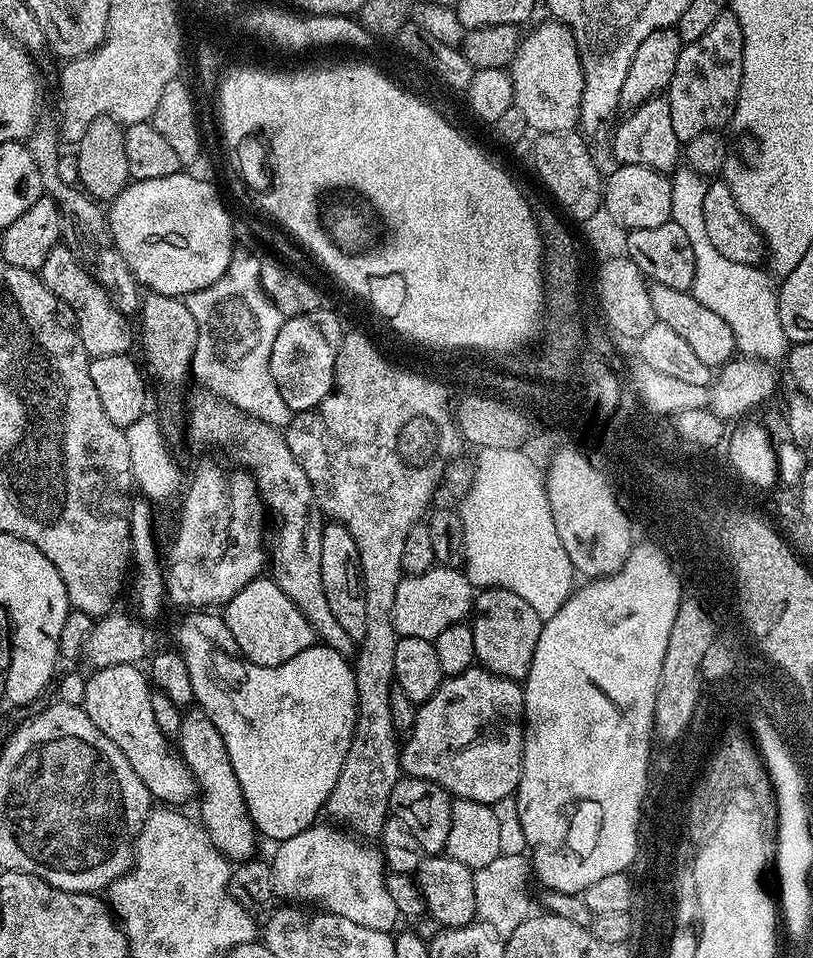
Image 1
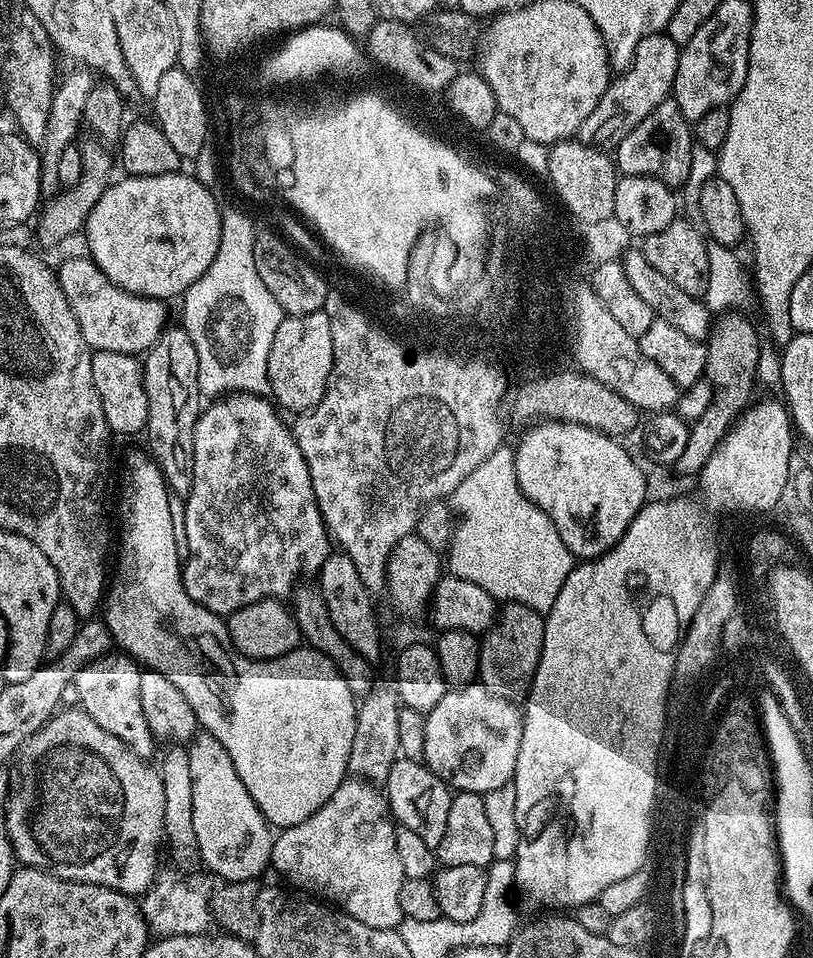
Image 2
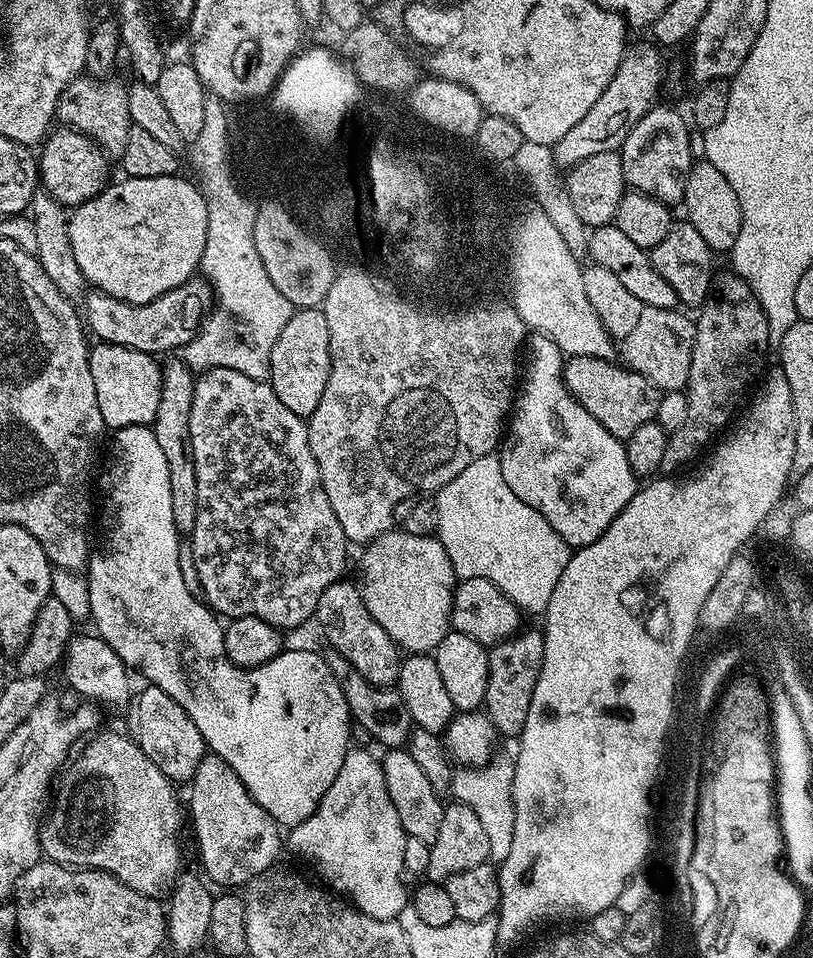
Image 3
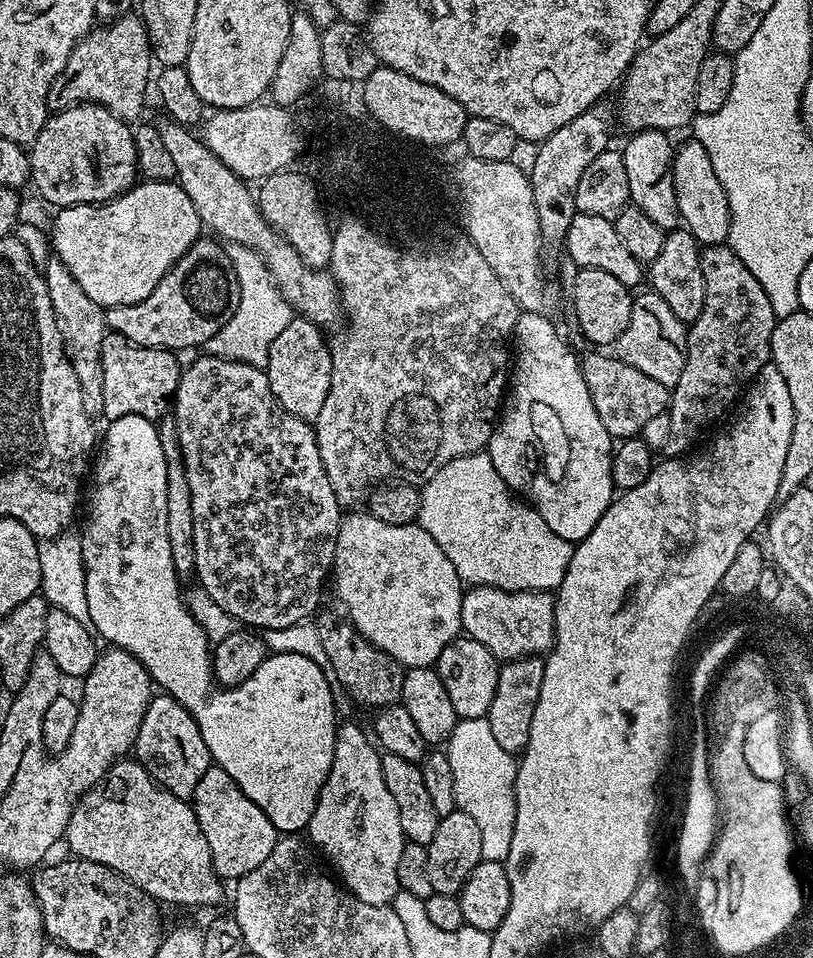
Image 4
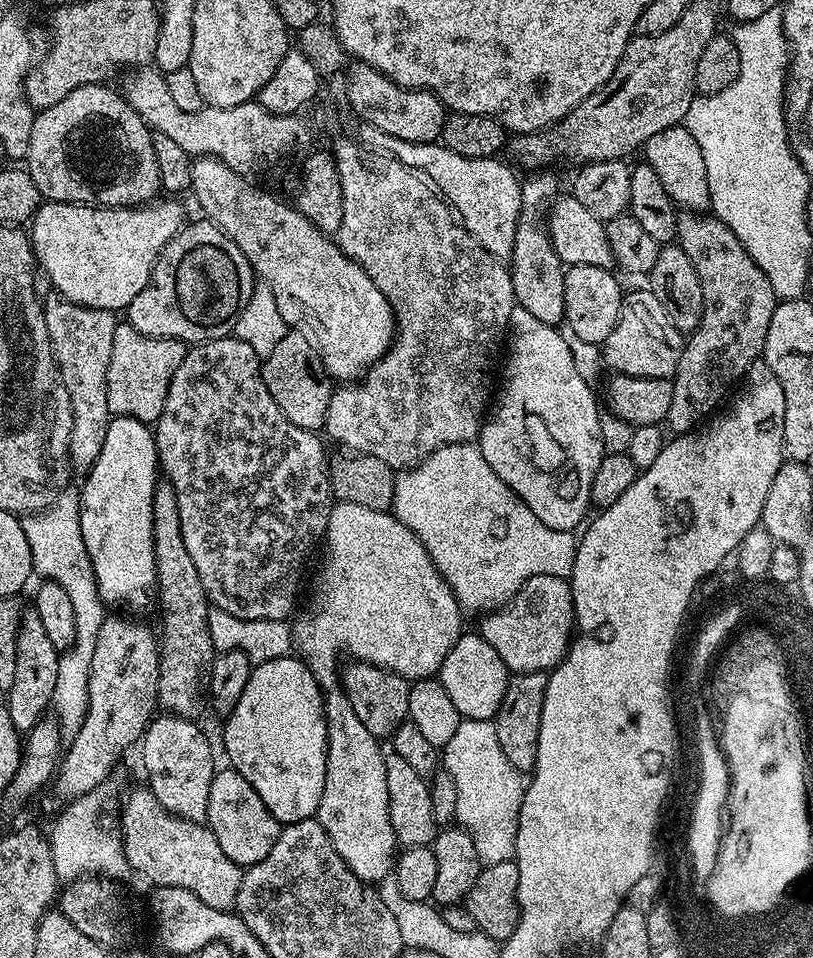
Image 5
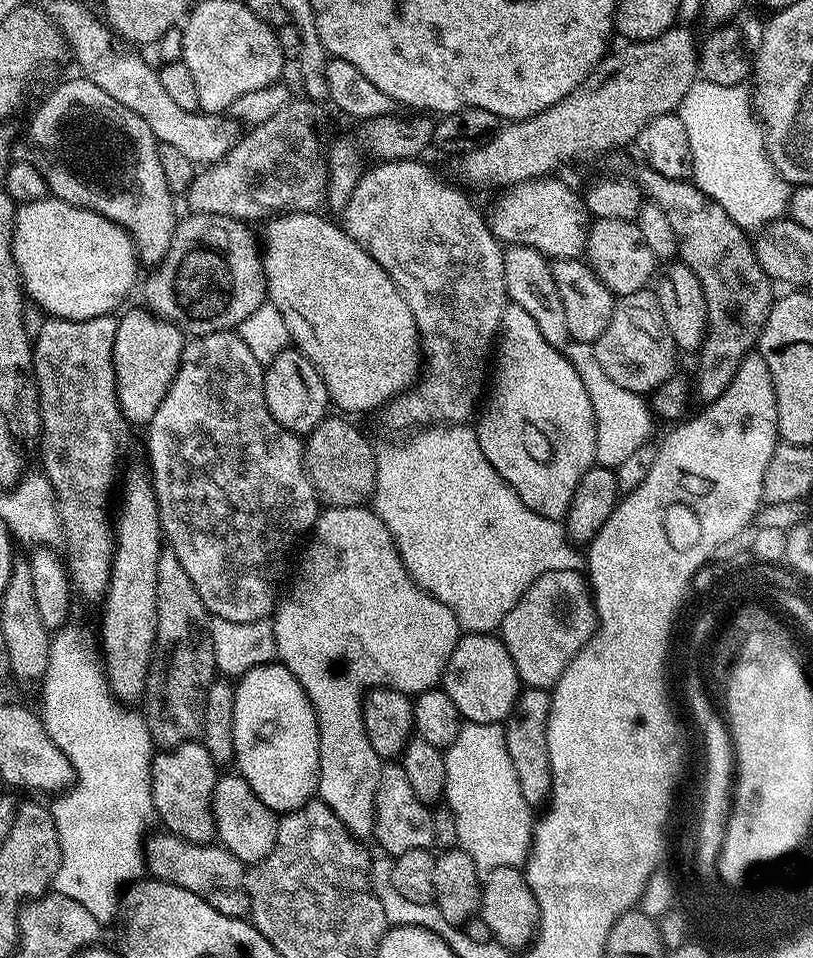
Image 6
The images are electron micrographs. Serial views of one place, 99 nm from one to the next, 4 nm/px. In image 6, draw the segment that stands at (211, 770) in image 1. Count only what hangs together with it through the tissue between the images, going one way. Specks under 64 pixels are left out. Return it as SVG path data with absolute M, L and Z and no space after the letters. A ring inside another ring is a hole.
M221 775L217 779L212 791L212 813L216 823L216 834L219 843L234 858L238 858L241 864L251 866L264 860L270 854L274 842L278 838L278 826L280 825L277 813L271 812L250 790L250 786L239 776Z

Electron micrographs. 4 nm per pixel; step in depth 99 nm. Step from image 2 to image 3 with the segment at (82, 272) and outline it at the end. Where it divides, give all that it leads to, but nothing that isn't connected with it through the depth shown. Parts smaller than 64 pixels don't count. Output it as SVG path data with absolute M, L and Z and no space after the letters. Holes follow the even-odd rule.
M193 278L145 304L131 304L99 290L89 291L82 300L82 316L87 331L93 337L96 335L97 341L161 354L160 352L168 352L171 348L183 349L185 344L192 341L212 311L213 303L211 283L204 278Z

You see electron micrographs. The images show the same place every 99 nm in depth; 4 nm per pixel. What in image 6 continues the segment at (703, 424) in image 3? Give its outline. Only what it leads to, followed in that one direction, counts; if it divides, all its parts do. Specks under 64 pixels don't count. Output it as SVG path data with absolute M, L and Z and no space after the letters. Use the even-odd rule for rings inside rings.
M647 166L641 169L634 176L640 191L651 203L662 206L678 238L679 259L694 270L706 294L708 335L698 353L700 369L694 375L694 392L699 399L701 396L701 401L711 402L728 389L730 382L734 382L738 366L742 366L745 356L759 345L774 303L774 284L758 262L749 233L739 228L714 198L688 180L666 178L666 174L658 174L658 170Z

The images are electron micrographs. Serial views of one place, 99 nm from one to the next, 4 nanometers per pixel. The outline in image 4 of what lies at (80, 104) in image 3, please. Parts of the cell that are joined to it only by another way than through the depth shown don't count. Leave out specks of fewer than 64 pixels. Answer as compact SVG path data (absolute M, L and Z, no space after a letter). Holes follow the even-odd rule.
M129 14L107 26L97 27L76 43L62 74L58 74L50 86L48 107L58 113L77 104L103 104L120 120L136 122L141 119L144 95L150 92L153 76L154 61L148 31L139 15Z

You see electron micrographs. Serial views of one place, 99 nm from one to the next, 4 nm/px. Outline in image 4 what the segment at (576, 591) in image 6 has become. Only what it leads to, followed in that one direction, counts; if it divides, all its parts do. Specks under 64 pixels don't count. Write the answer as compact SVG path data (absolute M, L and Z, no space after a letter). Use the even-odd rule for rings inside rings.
M477 584L469 587L462 598L463 635L482 642L486 650L496 655L497 661L517 660L523 656L544 656L556 641L556 602L552 592L503 592Z

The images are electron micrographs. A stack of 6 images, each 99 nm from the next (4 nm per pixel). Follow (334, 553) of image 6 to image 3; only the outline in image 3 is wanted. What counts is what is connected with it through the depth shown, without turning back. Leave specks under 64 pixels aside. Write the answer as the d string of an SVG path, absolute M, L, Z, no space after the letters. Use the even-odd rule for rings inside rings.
M393 530L383 532L379 538L373 540L371 544L363 549L364 557L360 560L360 580L358 579L358 587L362 598L366 602L366 610L370 610L370 614L374 618L374 622L378 622L378 626L382 626L382 630L386 630L386 634L390 634L390 638L405 653L408 654L432 654L435 653L438 642L442 642L442 638L446 638L446 634L450 631L452 623L452 595L456 592L458 577L454 566L450 562L450 558L446 554L446 550L442 546L442 542L435 535L419 536L418 534L410 534L403 530ZM349 747L338 775L334 782L330 782L330 790L322 794L322 802L318 802L314 814L310 814L306 822L296 824L287 833L286 844L298 855L305 856L316 867L317 874L325 880L323 883L333 893L347 900L353 908L362 914L370 914L370 918L395 920L410 904L409 889L404 889L404 855L408 837L404 835L402 822L398 822L398 810L394 810L394 802L390 802L390 790L386 790L386 778L382 774L378 756L356 747Z

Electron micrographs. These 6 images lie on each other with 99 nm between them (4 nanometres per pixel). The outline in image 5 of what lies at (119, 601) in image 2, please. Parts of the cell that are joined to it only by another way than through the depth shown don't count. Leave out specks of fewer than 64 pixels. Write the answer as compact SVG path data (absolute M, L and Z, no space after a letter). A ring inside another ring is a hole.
M118 416L108 421L106 438L102 442L102 450L98 450L98 458L91 468L87 469L84 488L79 489L80 494L80 521L82 522L82 542L86 542L86 554L92 563L94 578L98 586L98 594L105 605L112 606L121 600L128 608L144 608L153 603L156 590L156 559L154 558L154 490L158 479L158 461L156 459L156 437L153 429L129 416ZM289 654L274 661L267 661L264 664L257 664L250 674L250 682L246 682L246 690L242 690L242 698L238 698L238 706L234 706L232 713L223 721L224 724L224 752L228 755L227 763L235 768L250 786L262 798L266 810L274 814L274 818L281 826L313 819L322 802L322 790L326 786L326 750L328 749L328 723L324 717L324 693L321 692L314 674L310 674L307 664L295 655Z

